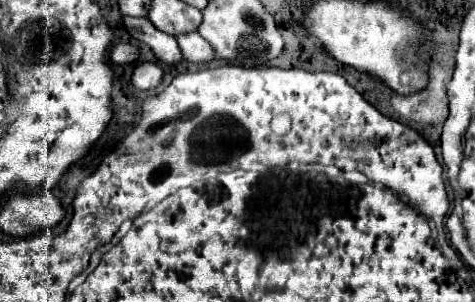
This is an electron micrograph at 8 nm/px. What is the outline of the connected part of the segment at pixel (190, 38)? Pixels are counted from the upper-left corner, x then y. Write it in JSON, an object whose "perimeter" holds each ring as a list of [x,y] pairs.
{"perimeter":[[[197,32],[179,34],[177,42],[179,42],[183,58],[189,60],[189,62],[207,62],[215,56],[209,42],[205,42],[205,38],[201,38]]]}

